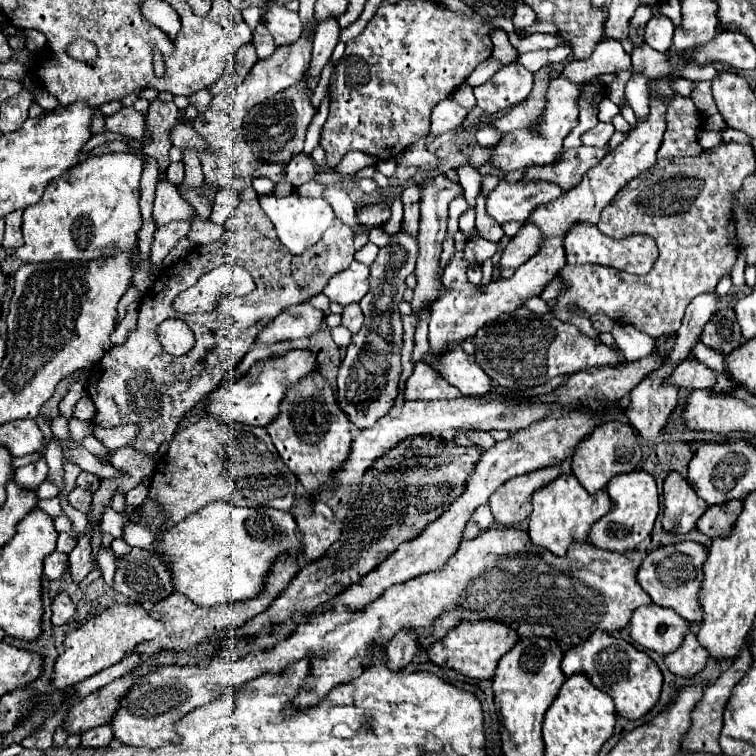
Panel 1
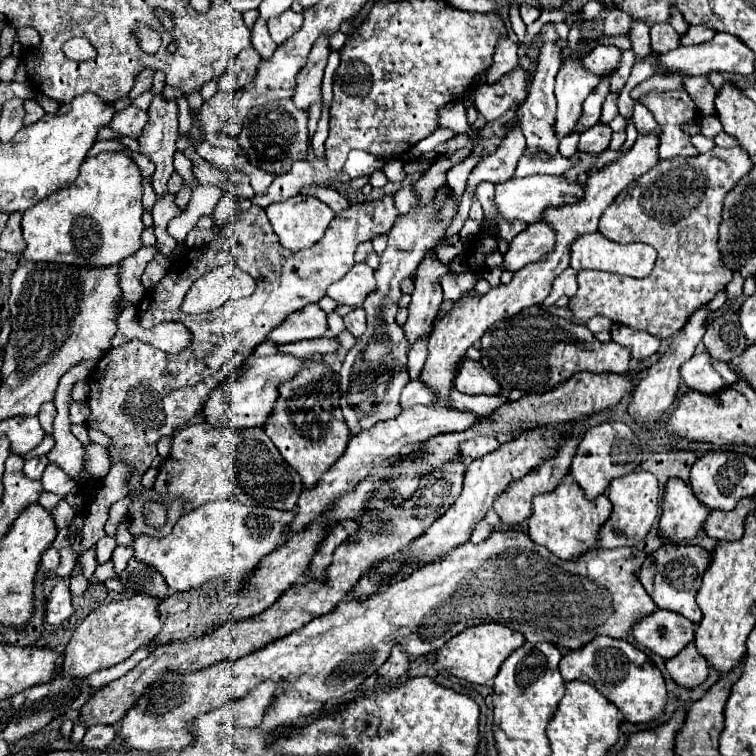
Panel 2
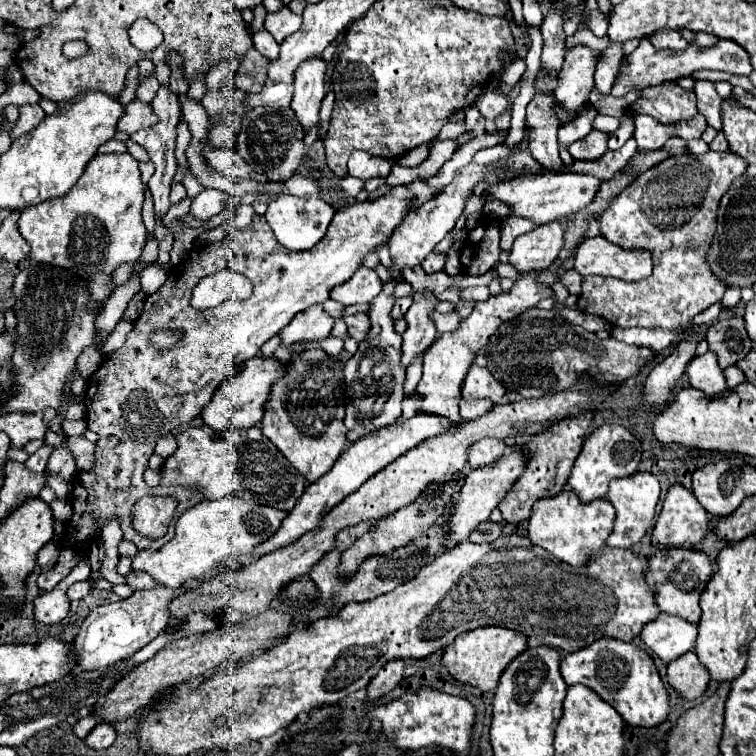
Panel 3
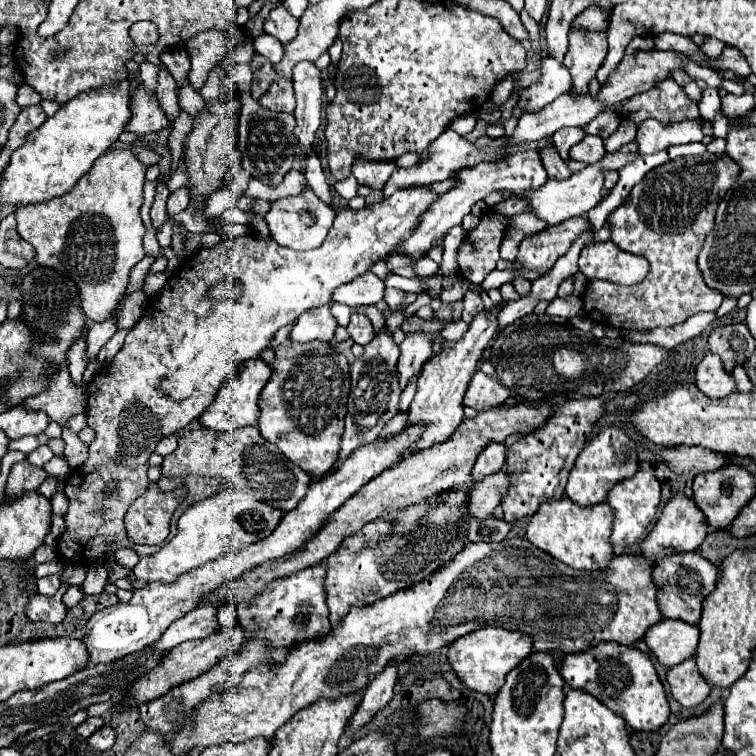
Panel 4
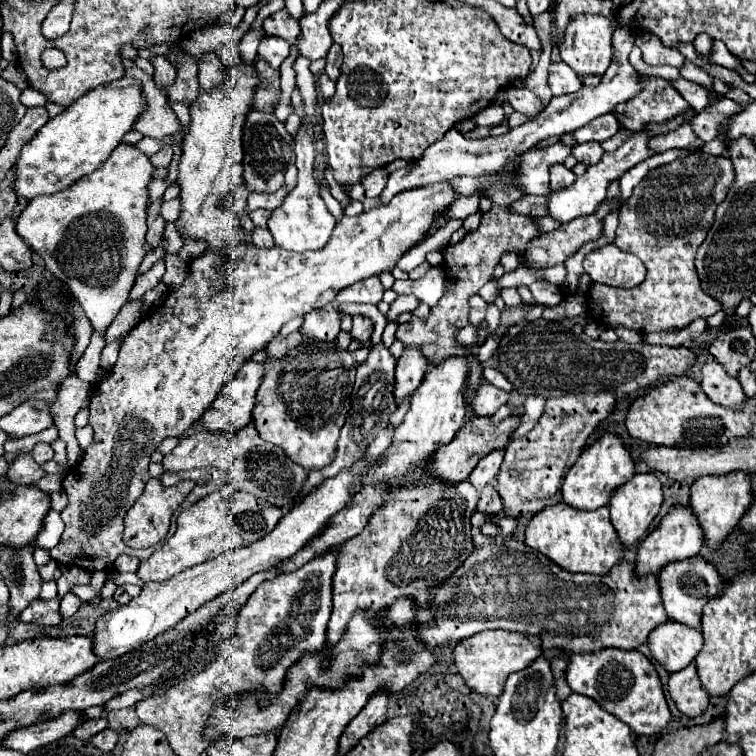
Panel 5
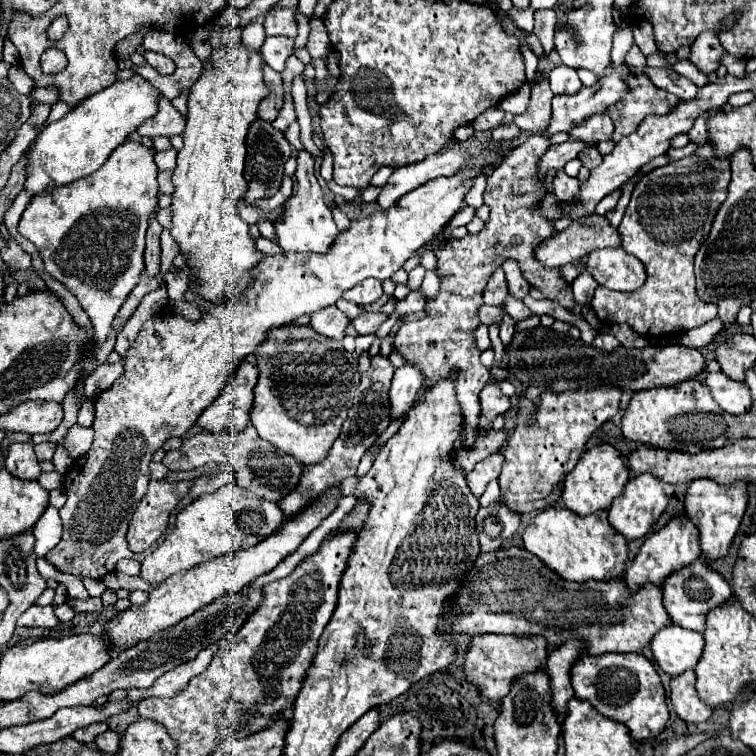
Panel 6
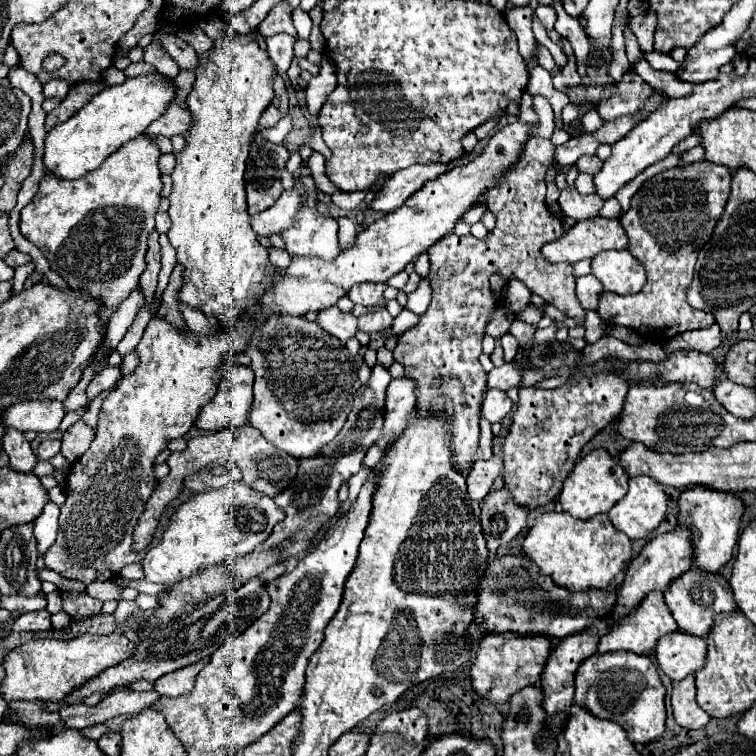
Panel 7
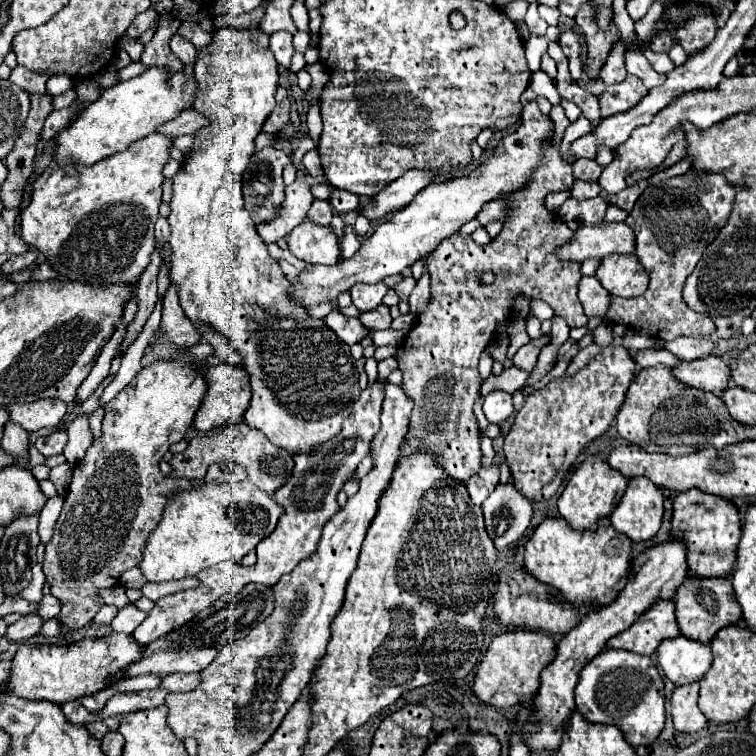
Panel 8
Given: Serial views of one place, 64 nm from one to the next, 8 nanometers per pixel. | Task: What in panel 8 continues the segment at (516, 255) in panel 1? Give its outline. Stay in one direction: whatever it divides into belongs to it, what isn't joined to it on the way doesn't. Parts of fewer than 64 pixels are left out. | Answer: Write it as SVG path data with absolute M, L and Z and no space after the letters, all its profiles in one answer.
M598 222L596 226L580 224L568 244L556 250L556 258L582 262L586 258L604 258L608 254L632 254L634 232L624 222Z

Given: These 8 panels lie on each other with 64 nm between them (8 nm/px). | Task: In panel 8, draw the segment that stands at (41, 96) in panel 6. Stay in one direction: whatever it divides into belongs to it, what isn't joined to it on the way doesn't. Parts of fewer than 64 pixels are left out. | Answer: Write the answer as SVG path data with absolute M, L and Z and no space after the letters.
M52 76L52 78L46 82L46 92L48 92L48 94L54 94L54 96L64 94L64 92L68 92L70 88L72 88L72 78L68 78L68 76Z

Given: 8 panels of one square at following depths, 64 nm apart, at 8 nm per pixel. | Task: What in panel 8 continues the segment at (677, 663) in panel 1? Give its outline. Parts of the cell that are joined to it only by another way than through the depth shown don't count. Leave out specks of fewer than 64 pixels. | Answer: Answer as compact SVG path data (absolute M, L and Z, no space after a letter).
M698 684L674 688L672 720L674 720L674 728L678 732L690 732L692 734L692 732L706 728L708 720L704 718L704 714L696 706L696 698L698 698Z

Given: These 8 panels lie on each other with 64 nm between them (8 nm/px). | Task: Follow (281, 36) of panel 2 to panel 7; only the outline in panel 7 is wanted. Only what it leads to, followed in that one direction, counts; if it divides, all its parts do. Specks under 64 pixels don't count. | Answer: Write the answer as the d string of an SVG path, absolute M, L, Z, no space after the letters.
M286 2L276 4L268 12L268 16L260 22L258 30L262 32L264 38L274 36L274 34L282 34L282 32L284 34L290 34L290 36L296 36L296 28L292 24L292 10L290 10L290 6Z

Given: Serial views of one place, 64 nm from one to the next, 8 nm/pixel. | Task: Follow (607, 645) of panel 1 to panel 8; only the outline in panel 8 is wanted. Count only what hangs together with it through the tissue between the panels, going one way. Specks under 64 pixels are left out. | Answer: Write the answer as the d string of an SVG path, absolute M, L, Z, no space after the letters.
M602 650L580 672L574 694L576 710L588 722L618 726L632 746L652 744L664 728L664 684L658 668L648 656L638 656L628 650Z

